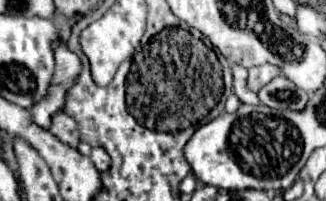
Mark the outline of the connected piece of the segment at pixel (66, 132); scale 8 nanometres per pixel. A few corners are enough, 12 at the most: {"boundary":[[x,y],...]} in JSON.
{"boundary":[[60,112],[52,118],[50,132],[60,142],[76,148],[76,122]]}

